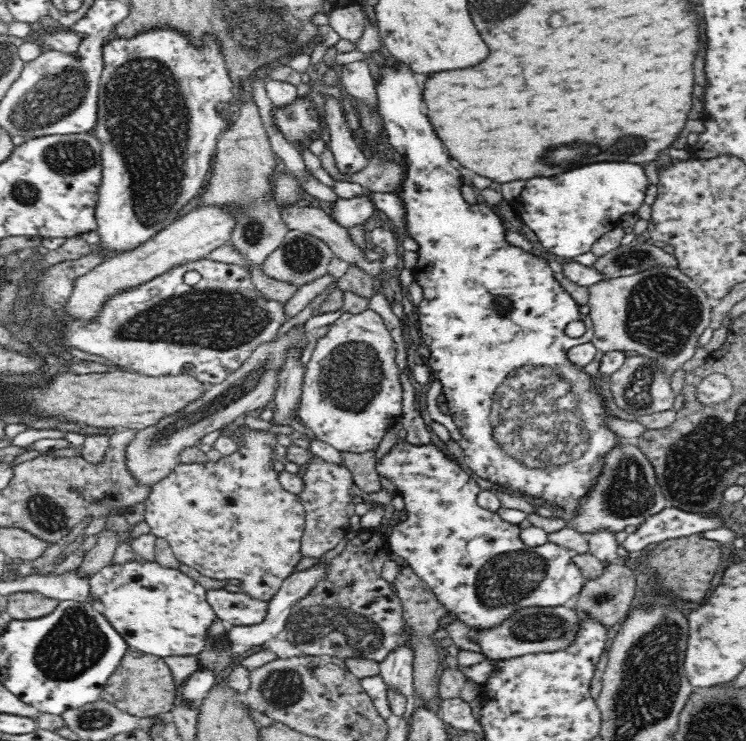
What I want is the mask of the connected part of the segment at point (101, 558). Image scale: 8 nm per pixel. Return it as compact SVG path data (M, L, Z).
M101 531L95 546L83 554L81 564L73 570L75 574L80 578L90 578L105 566L111 565L119 536L120 532L116 534Z

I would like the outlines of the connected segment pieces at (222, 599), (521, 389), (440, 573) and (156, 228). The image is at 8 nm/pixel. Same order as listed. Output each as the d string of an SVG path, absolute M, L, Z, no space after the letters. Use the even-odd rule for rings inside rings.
M226 589L205 590L206 600L215 616L227 626L254 626L266 618L268 602L256 600L244 592L230 592Z
M388 64L380 66L378 76L373 80L376 98L377 111L383 119L383 126L386 130L387 142L394 149L396 154L400 154L403 158L404 168L406 168L406 176L402 180L400 190L393 192L400 203L404 205L406 214L404 214L403 224L406 225L406 233L416 241L417 262L411 272L414 275L414 280L420 288L422 288L423 298L418 302L418 340L424 343L430 349L431 357L428 359L428 365L431 368L433 376L440 379L444 388L444 396L450 407L450 417L456 422L456 428L462 434L462 440L459 440L459 445L462 448L466 466L473 470L478 476L491 480L492 482L505 487L511 487L513 490L520 490L527 494L532 494L534 497L542 497L549 503L558 503L565 512L565 517L571 516L575 511L577 502L585 497L591 486L594 484L595 476L601 469L603 456L616 446L616 436L612 430L608 430L601 424L605 416L602 414L602 397L596 393L590 376L582 373L581 367L575 364L570 364L567 361L566 355L570 348L584 343L591 342L593 337L593 322L589 316L584 316L578 311L578 305L574 303L574 298L570 296L563 288L561 283L556 282L553 277L553 272L549 263L550 256L534 255L528 250L523 250L518 246L512 246L505 240L506 226L503 220L495 214L492 207L488 204L477 204L475 206L468 205L461 194L461 187L467 182L462 180L462 174L458 168L452 166L452 160L444 148L444 144L438 140L438 136L434 134L434 128L430 126L428 118L426 118L426 106L422 102L422 88L420 82L416 80L416 74L410 72L410 66L401 65L401 70L394 71ZM506 301L506 308L501 306L501 303ZM572 321L582 321L586 326L586 332L583 337L572 339L564 335L566 324Z
M406 439L400 440L392 446L392 450L388 450L388 454L382 457L377 457L375 464L377 473L386 480L390 480L397 488L398 495L401 495L404 501L406 520L403 522L394 523L389 530L389 545L392 551L396 552L408 560L412 570L436 593L438 601L447 609L450 609L451 614L466 622L472 629L478 627L489 627L497 625L501 620L504 620L511 610L516 610L527 606L547 606L555 607L562 606L570 601L574 594L582 590L582 582L584 582L583 574L578 566L572 561L573 552L566 547L558 546L552 542L546 542L539 546L528 546L520 539L520 528L518 525L506 522L497 512L491 512L482 509L476 503L476 497L481 488L478 487L476 480L466 473L456 461L453 461L452 456L447 453L445 448L438 441L433 441L424 446L411 444Z
M156 25L129 37L110 36L102 48L104 66L97 98L97 121L92 129L102 145L102 181L95 209L100 234L97 247L117 254L133 250L164 230L177 220L179 210L186 203L199 196L218 139L233 127L232 120L218 111L218 104L235 102L234 81L228 74L222 43L216 33L202 33L198 45L180 29Z

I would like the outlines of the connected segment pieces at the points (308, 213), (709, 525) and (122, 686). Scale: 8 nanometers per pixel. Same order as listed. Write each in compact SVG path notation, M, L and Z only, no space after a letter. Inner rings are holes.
M284 204L279 206L282 221L289 231L302 232L304 236L310 235L322 240L332 253L342 260L362 267L372 277L384 272L382 261L365 261L364 251L350 238L350 230L336 224L326 212L311 206L297 206L297 204Z
M667 506L662 512L648 517L635 533L628 535L621 547L628 552L639 552L643 555L649 547L664 540L692 536L705 530L719 528L722 526L720 521L719 514L700 516Z
M127 648L118 669L107 679L101 699L137 718L170 715L175 708L178 687L168 664L161 657Z

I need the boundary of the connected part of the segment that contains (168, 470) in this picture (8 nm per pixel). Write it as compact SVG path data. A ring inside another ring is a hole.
M303 325L294 326L277 341L268 341L258 346L250 354L250 358L246 359L238 370L234 370L234 374L230 374L220 384L206 387L205 391L195 401L186 404L184 409L162 417L153 425L136 430L124 450L124 464L132 478L140 486L153 487L168 474L172 474L172 470L180 463L178 457L184 450L196 447L210 432L224 428L240 414L261 406L270 407L277 388L276 373L284 362L285 350L296 345L301 354L302 351L309 350L311 344L309 339L304 340Z

